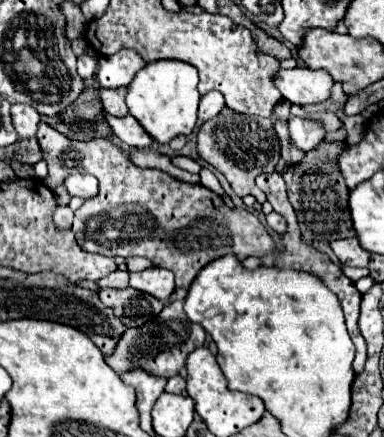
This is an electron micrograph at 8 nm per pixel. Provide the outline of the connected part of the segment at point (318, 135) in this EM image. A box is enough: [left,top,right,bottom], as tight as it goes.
[289,116,325,152]

